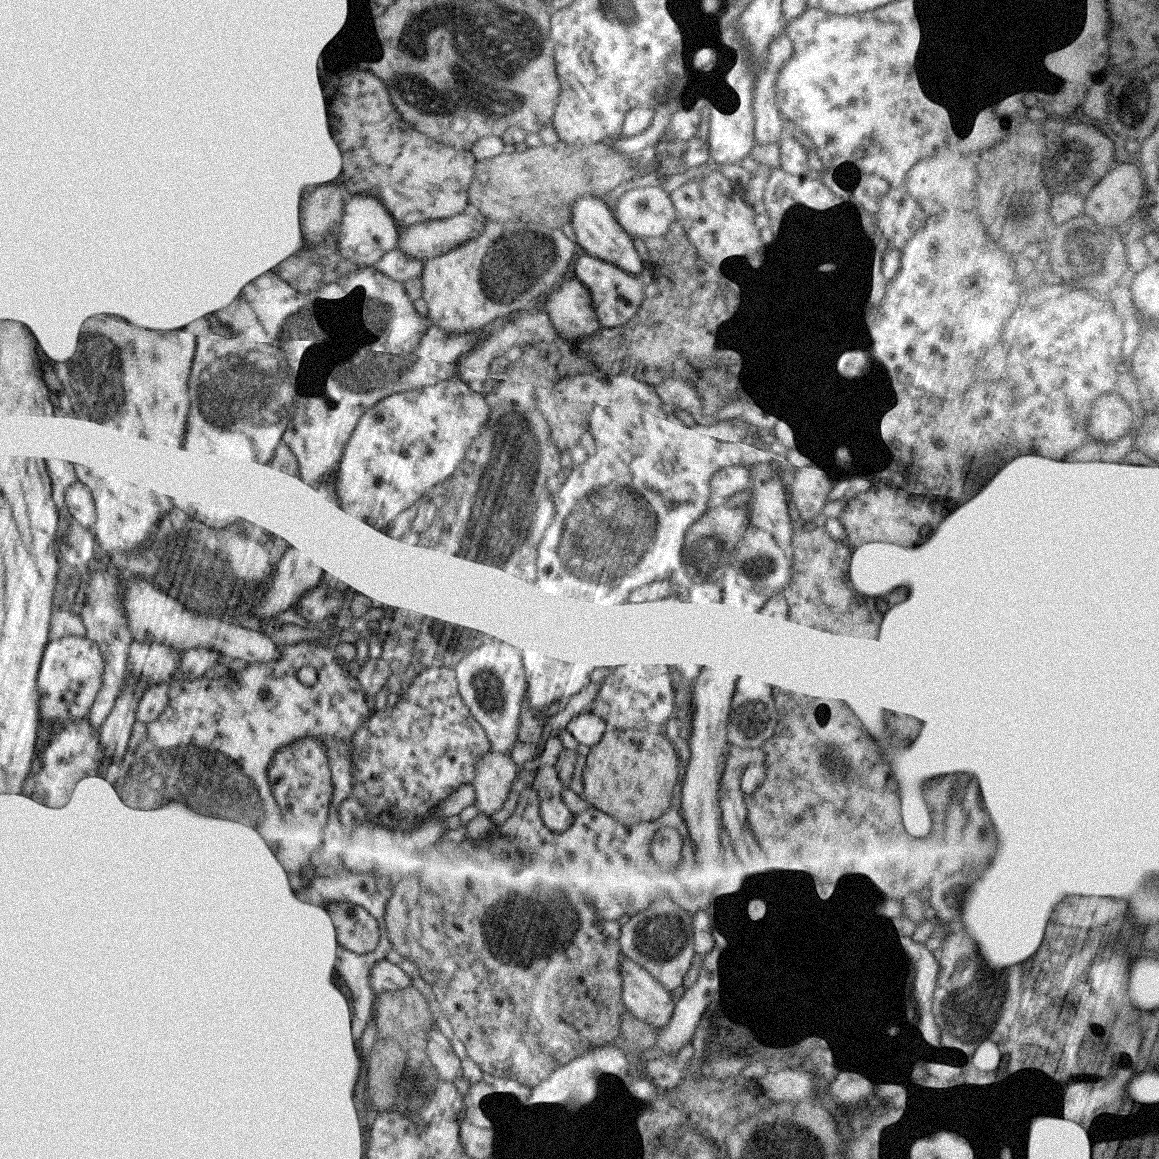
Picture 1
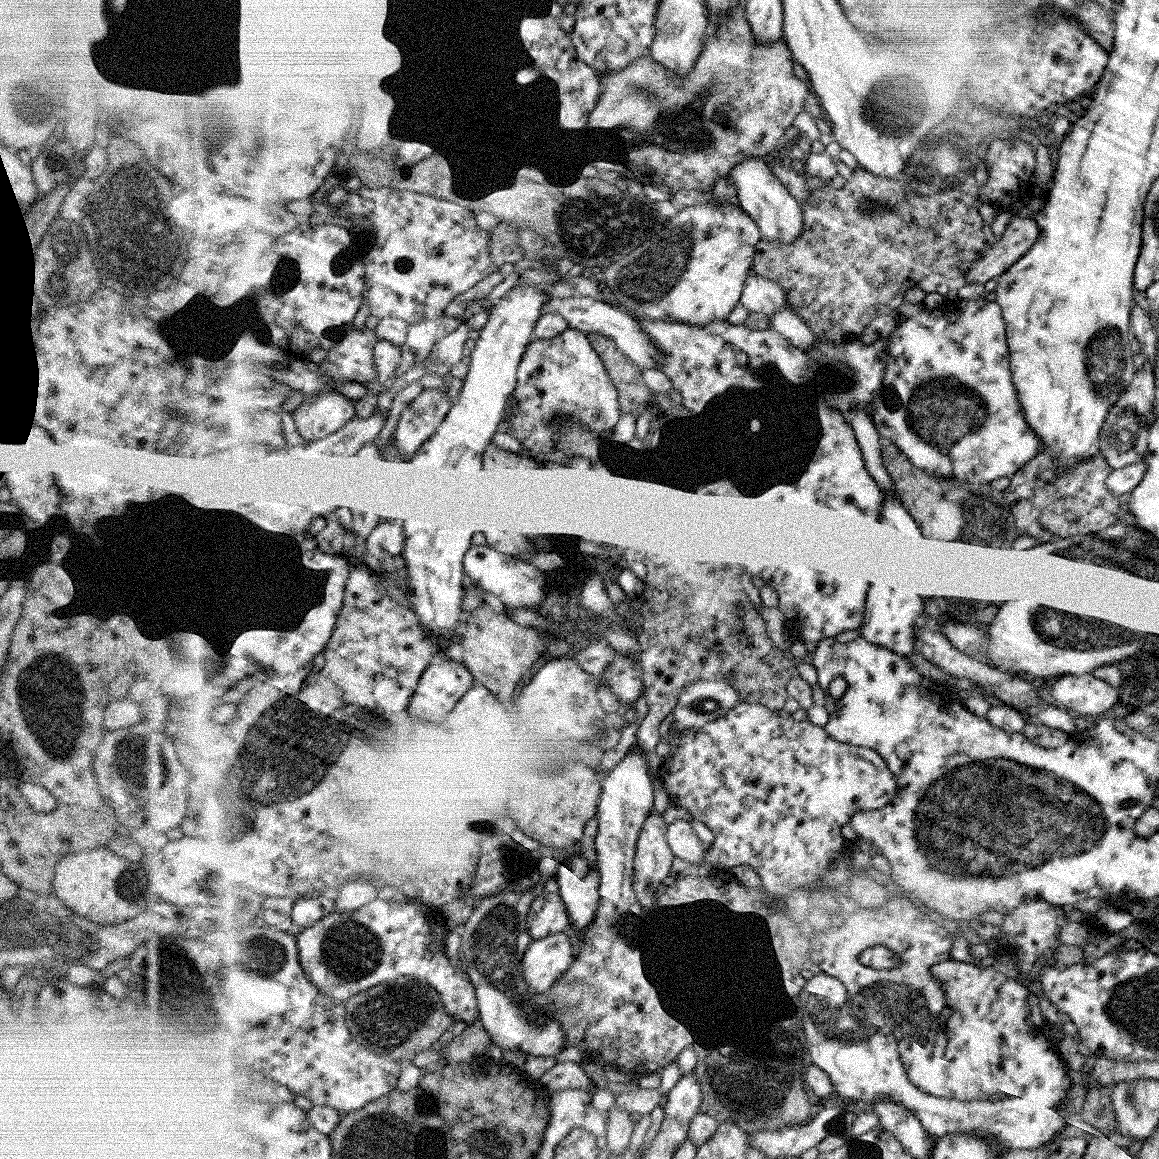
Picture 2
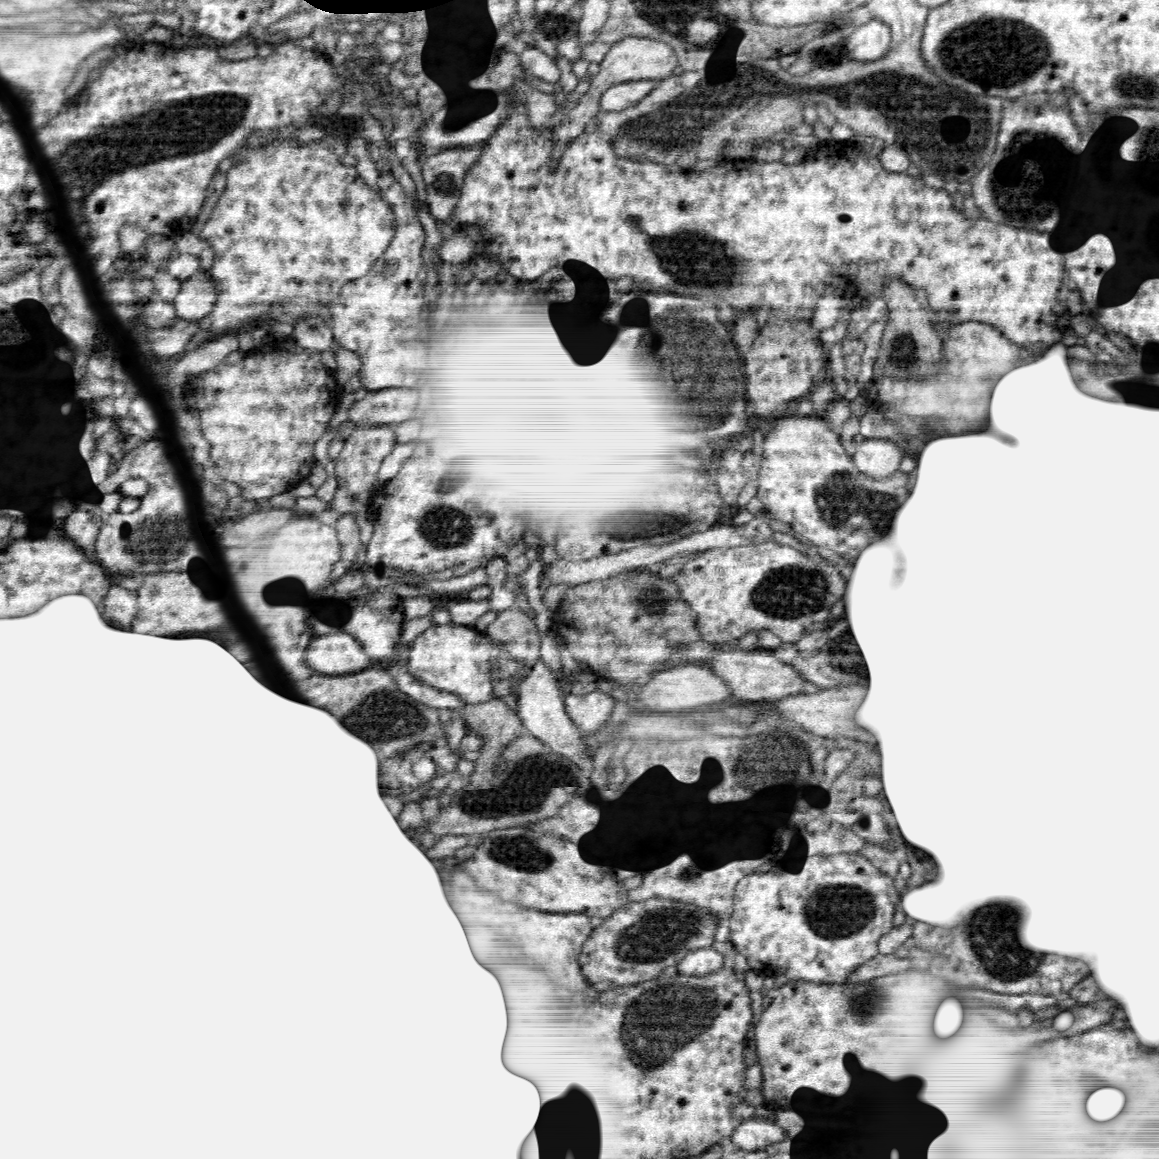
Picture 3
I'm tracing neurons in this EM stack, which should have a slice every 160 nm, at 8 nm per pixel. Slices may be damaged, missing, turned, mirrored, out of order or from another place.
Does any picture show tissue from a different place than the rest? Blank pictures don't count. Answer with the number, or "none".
3

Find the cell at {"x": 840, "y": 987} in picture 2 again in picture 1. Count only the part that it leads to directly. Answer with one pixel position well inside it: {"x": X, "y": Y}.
{"x": 386, "y": 976}

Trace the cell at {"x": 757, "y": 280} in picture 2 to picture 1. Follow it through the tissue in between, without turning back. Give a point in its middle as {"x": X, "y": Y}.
{"x": 427, "y": 240}

